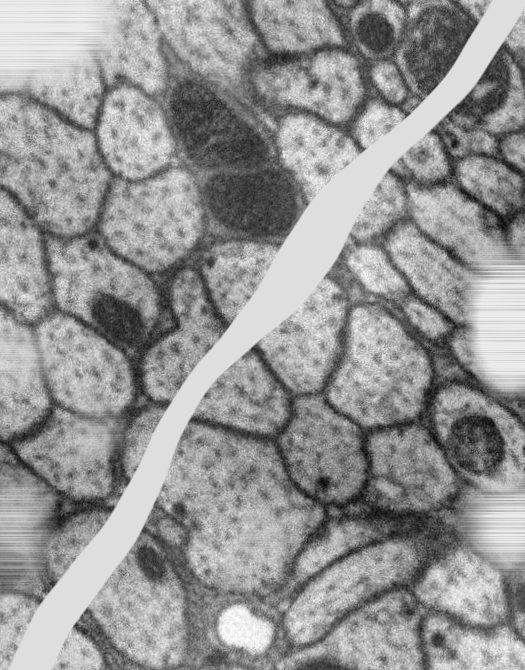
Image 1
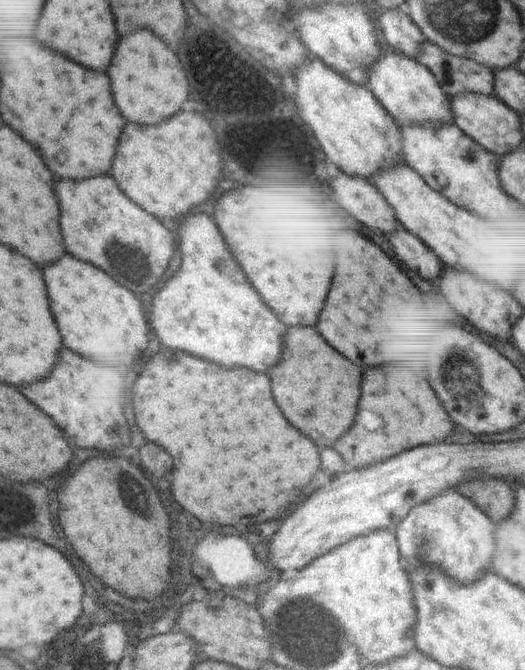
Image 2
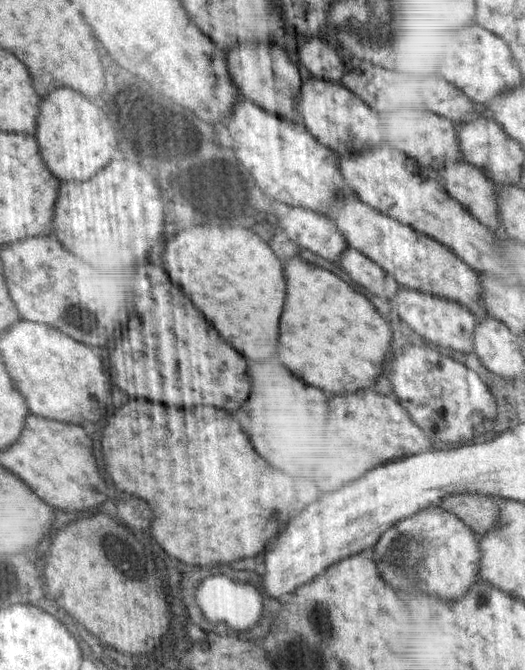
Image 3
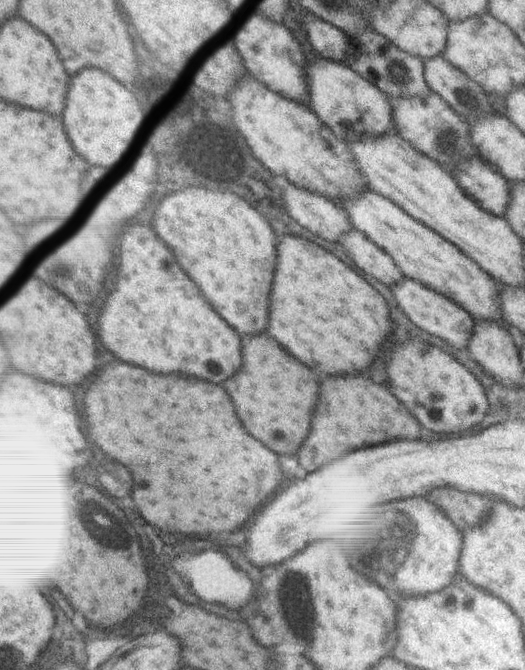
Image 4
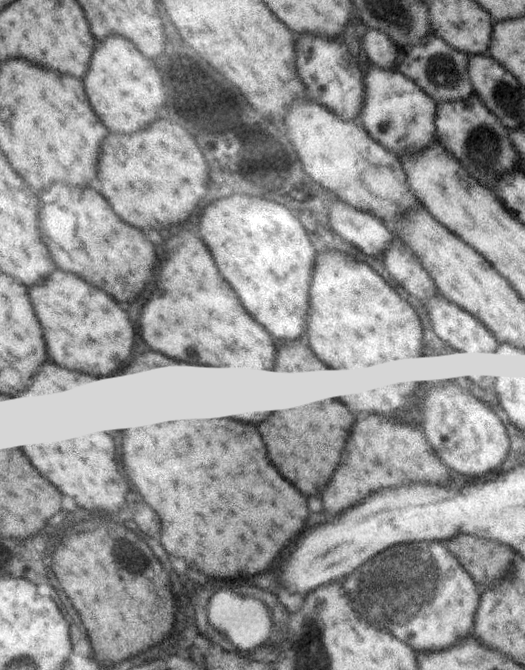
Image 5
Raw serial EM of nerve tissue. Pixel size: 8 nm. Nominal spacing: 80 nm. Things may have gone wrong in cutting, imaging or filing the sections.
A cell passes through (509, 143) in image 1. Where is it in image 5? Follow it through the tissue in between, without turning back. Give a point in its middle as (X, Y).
(506, 98)

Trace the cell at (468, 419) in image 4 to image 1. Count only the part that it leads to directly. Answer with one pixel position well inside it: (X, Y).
(487, 444)

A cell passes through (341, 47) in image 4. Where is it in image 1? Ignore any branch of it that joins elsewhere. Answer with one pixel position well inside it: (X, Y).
(385, 76)

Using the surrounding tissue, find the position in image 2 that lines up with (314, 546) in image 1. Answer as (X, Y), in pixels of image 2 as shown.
(296, 475)

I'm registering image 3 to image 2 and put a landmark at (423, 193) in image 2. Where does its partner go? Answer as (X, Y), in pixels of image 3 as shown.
(359, 207)

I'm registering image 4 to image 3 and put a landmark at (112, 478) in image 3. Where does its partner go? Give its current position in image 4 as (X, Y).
(88, 435)

